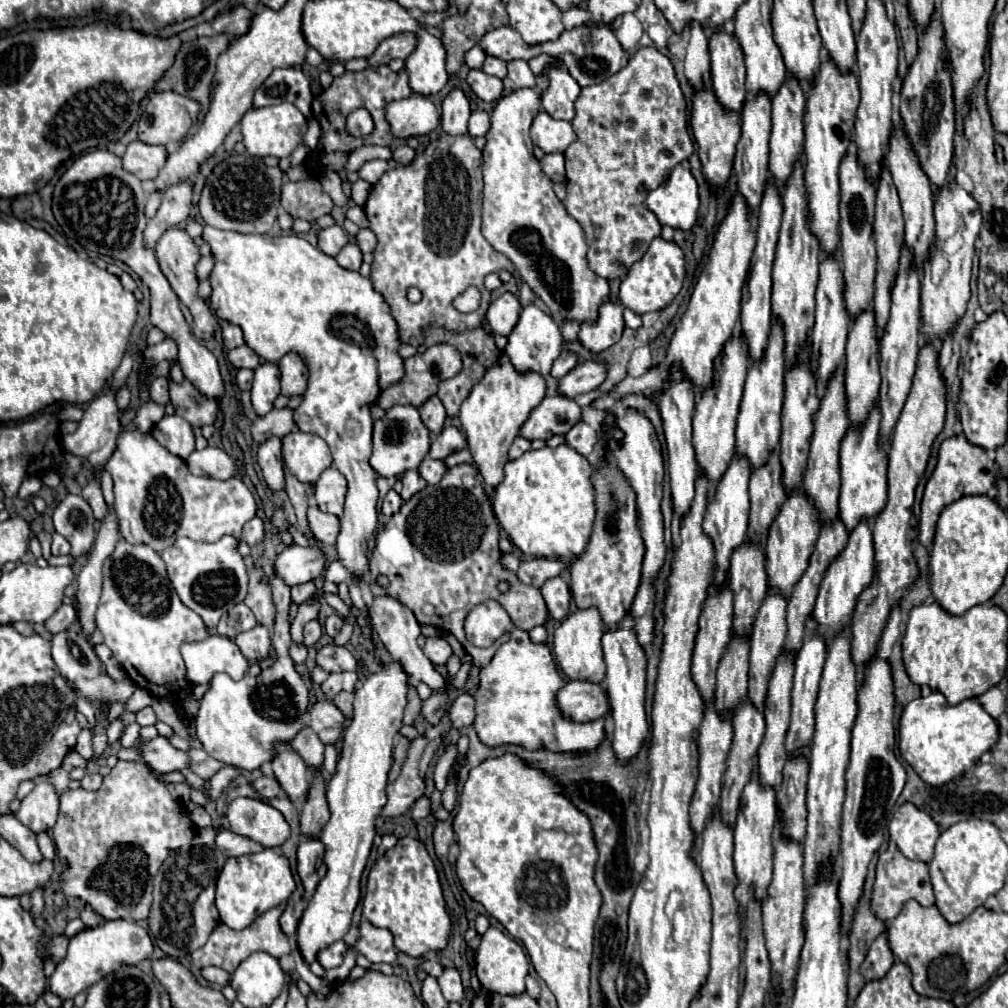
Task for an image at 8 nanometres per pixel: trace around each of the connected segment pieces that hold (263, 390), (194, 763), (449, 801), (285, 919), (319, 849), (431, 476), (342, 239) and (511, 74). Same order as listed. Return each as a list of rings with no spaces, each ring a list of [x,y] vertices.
[[[264,362],[254,370],[252,384],[252,406],[258,416],[264,416],[272,410],[272,402],[280,394],[280,368],[278,364]]]
[[[188,750],[188,768],[198,774],[200,778],[212,778],[222,764],[218,760],[214,760],[212,756],[208,756],[204,750]]]
[[[448,782],[446,790],[442,792],[442,806],[444,806],[448,812],[452,812],[454,804],[456,804],[456,786],[454,786],[452,782]]]
[[[286,908],[284,914],[280,916],[280,928],[282,928],[282,932],[284,932],[288,938],[292,938],[292,936],[296,934],[296,926],[298,926],[298,920],[296,920],[294,914]]]
[[[304,838],[302,844],[298,846],[298,876],[304,886],[302,900],[306,900],[306,902],[312,898],[312,894],[320,882],[318,874],[316,874],[316,866],[322,864],[322,856],[324,856],[324,844],[320,840]]]
[[[426,456],[422,460],[422,464],[418,466],[418,472],[428,484],[438,484],[442,480],[442,476],[448,472],[448,466],[444,460],[434,460],[434,458]]]
[[[336,224],[320,230],[320,234],[318,234],[318,248],[328,256],[336,256],[346,242],[348,242],[346,232]]]
[[[510,60],[508,74],[504,78],[504,88],[508,92],[512,92],[512,90],[520,90],[520,88],[530,88],[532,84],[536,84],[536,78],[534,78],[532,70],[528,68],[528,62],[526,60]]]

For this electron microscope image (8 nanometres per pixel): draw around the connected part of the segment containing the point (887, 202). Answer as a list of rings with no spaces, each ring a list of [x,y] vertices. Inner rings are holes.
[[[882,166],[880,180],[876,186],[876,218],[874,218],[874,238],[876,238],[876,250],[878,250],[878,266],[876,266],[876,292],[874,292],[874,312],[876,312],[876,326],[878,326],[878,338],[882,336],[882,328],[888,322],[890,312],[890,290],[896,280],[898,272],[898,258],[900,258],[900,246],[904,240],[904,220],[900,210],[900,200],[896,186],[892,182],[892,176],[888,172],[888,166]]]

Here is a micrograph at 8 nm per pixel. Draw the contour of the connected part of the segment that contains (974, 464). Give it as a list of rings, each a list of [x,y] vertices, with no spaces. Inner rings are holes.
[[[964,434],[952,436],[942,442],[940,452],[938,452],[938,464],[932,472],[932,476],[926,482],[924,488],[924,498],[922,498],[922,516],[920,516],[920,544],[926,546],[928,550],[932,548],[932,538],[934,538],[934,528],[938,522],[938,516],[944,506],[956,502],[962,496],[978,496],[986,494],[996,480],[996,464],[988,458],[986,450],[980,446],[970,444]]]

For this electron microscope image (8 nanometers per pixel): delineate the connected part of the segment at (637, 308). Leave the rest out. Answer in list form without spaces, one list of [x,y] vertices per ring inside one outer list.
[[[654,238],[648,252],[636,262],[628,276],[620,284],[620,300],[626,308],[634,310],[636,314],[646,314],[654,310],[666,308],[682,288],[684,282],[684,254],[674,242],[666,242],[662,238]]]

